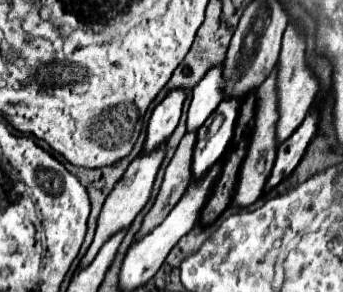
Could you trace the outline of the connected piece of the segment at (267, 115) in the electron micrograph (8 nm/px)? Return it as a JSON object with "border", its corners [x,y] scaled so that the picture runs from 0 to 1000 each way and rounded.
{"border":[[[805,216],[805,236],[793,243],[793,257],[752,298],[746,435],[741,435],[735,483],[729,483],[729,503],[723,503],[723,538],[711,545],[711,565],[700,579],[700,613],[694,613],[688,661],[682,661],[682,682],[676,682],[682,702],[723,709],[764,668],[764,647],[770,647],[770,634],[787,606],[787,586],[799,572],[799,551],[805,551],[810,497],[799,497],[799,414],[810,414],[810,360],[799,360],[799,250],[810,250],[810,216]]]}

